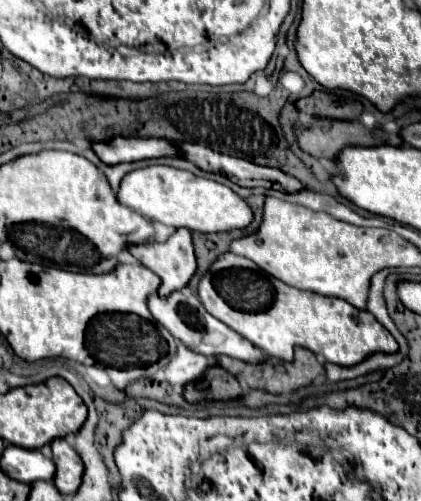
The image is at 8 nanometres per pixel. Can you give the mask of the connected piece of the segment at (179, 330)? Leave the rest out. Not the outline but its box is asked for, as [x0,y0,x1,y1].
[148,290,266,364]

